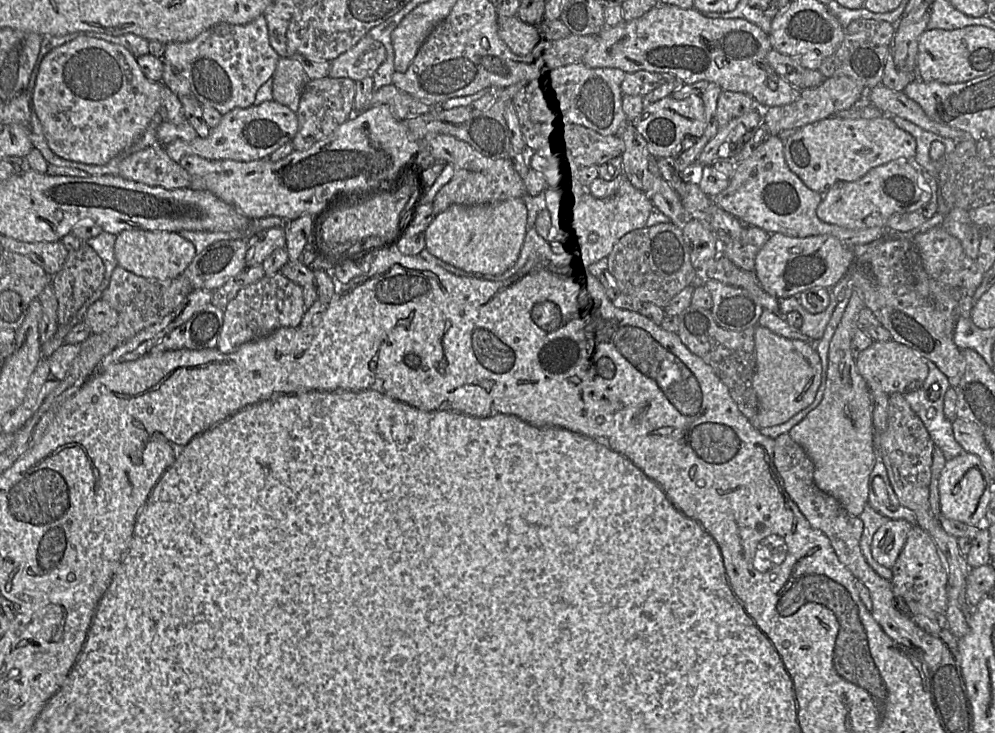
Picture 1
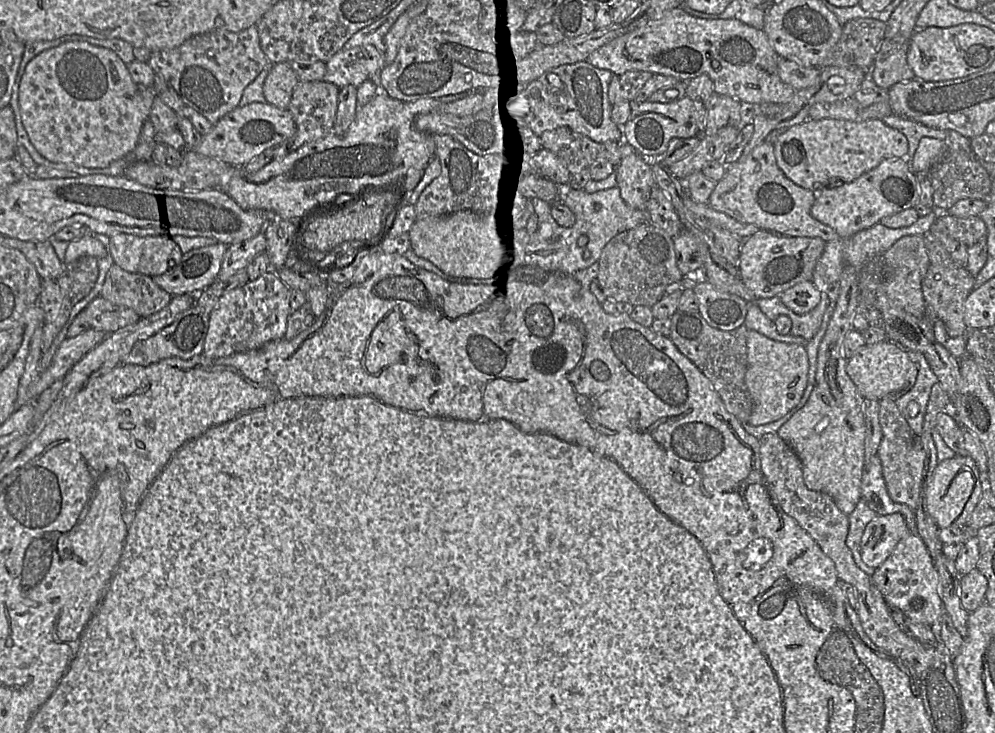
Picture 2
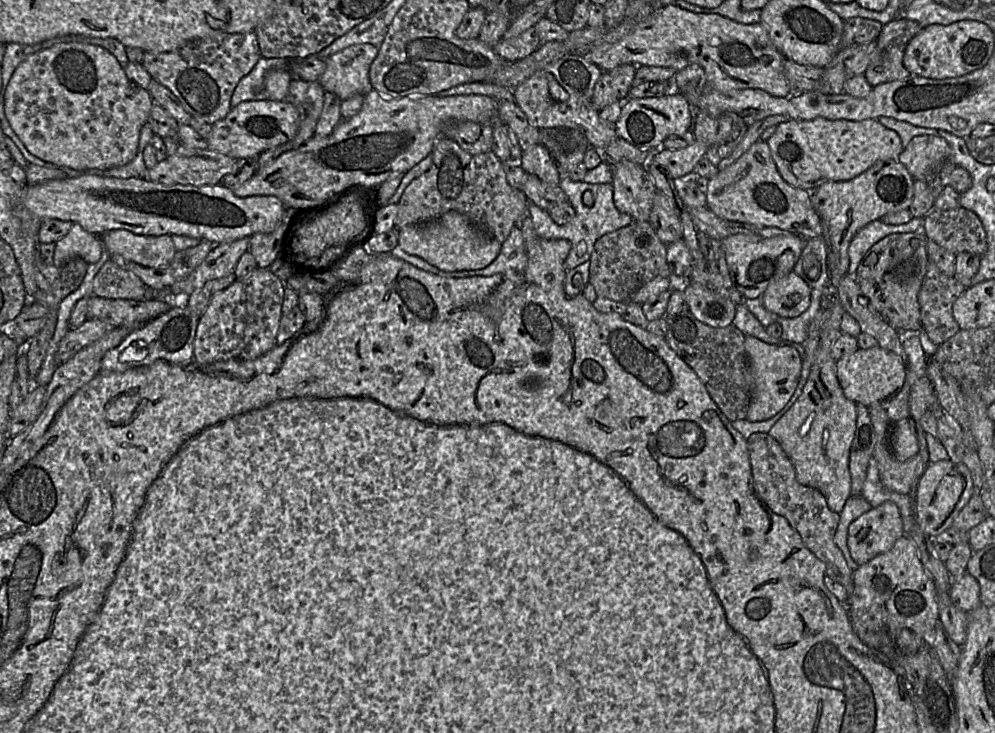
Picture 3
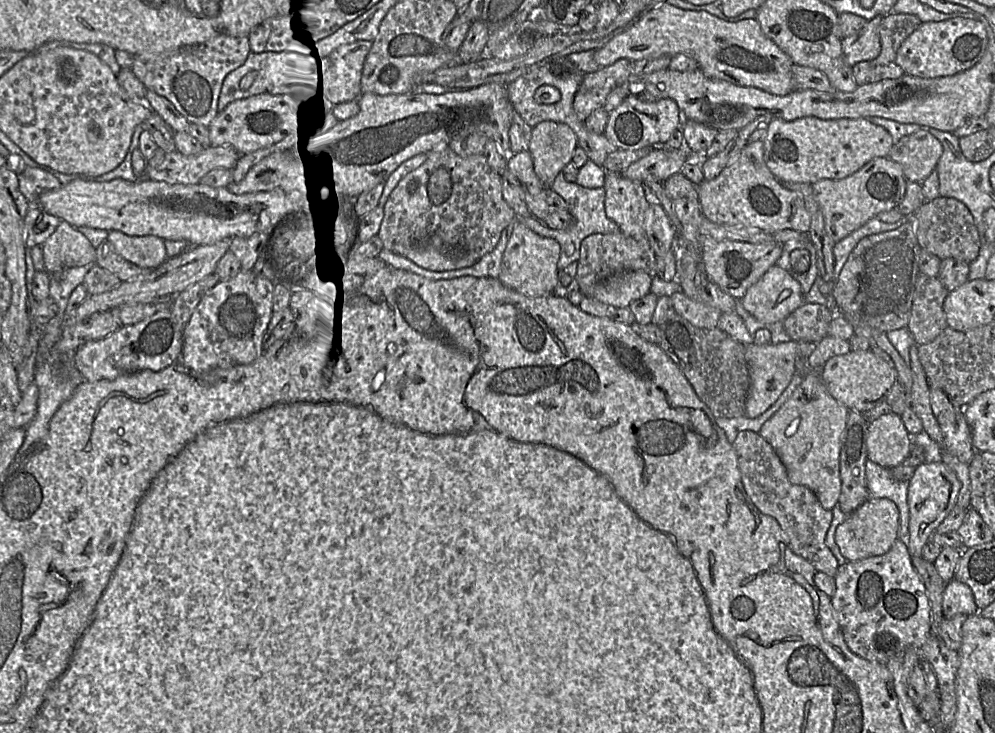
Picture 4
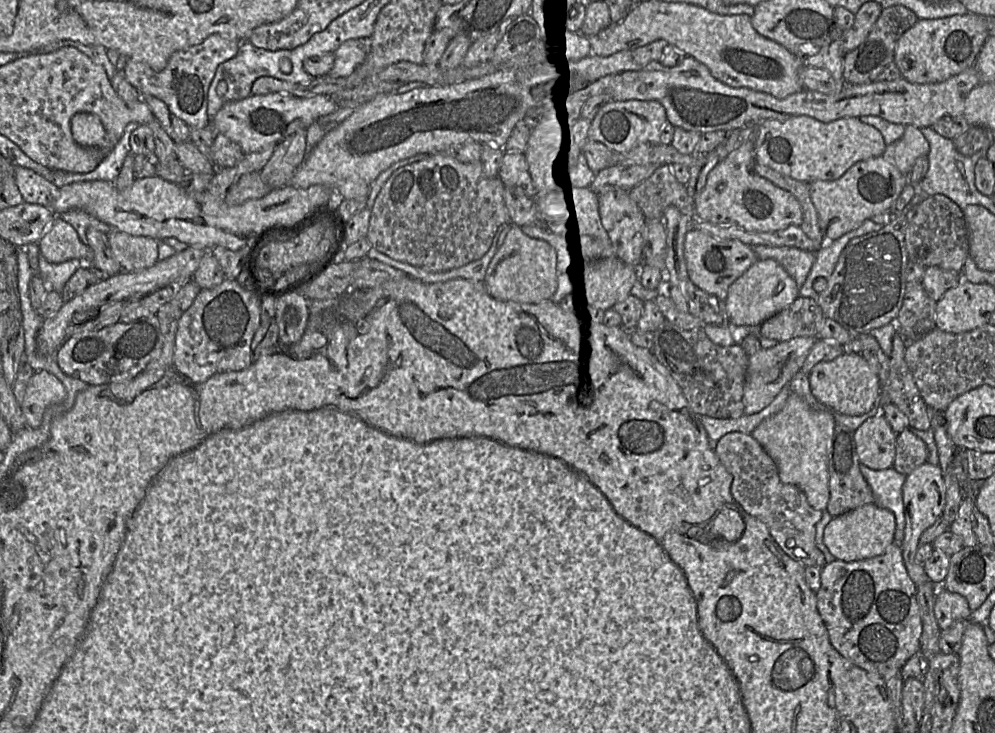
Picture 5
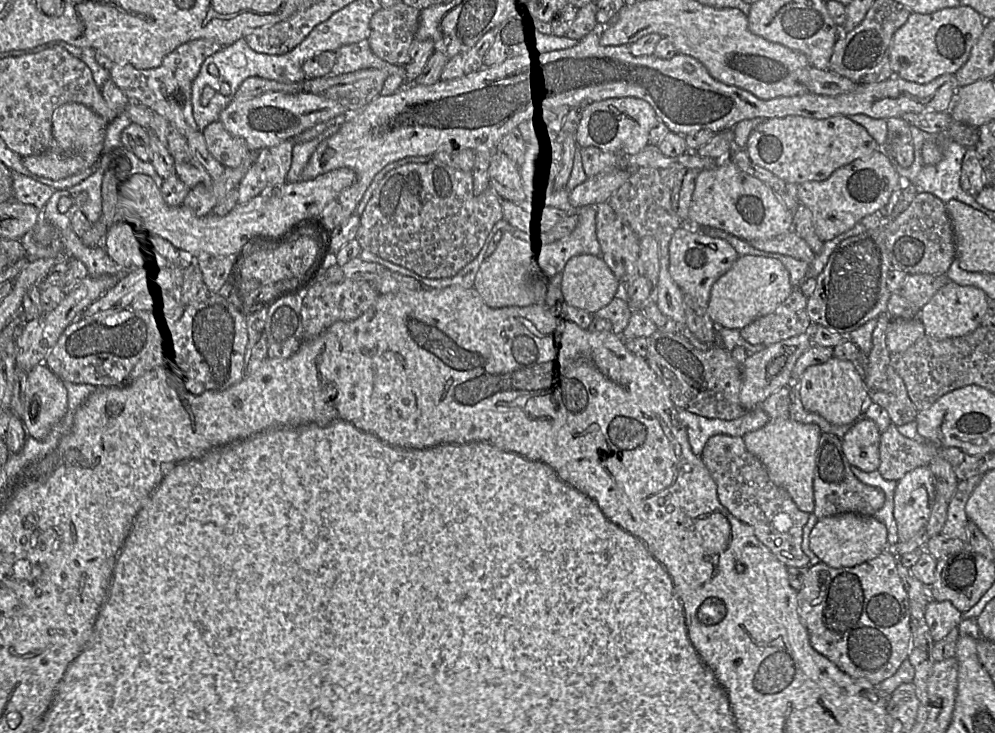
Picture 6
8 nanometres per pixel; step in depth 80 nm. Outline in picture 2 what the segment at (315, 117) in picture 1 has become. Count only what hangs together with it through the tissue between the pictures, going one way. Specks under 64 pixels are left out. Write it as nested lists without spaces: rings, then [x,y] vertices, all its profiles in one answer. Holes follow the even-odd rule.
[[[324,80],[300,81],[295,86],[288,110],[295,121],[296,132],[292,138],[263,152],[270,159],[266,165],[271,161],[281,160],[302,145],[316,141],[332,131],[335,124],[339,91],[340,88],[337,85]]]

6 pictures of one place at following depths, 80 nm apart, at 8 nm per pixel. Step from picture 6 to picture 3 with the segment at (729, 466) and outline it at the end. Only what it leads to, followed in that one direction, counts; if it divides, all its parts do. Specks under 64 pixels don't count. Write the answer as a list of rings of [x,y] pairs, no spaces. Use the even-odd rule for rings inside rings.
[[[753,433],[747,438],[747,446],[751,464],[751,482],[757,496],[772,512],[784,517],[789,522],[791,527],[800,535],[804,545],[824,563],[826,575],[845,586],[850,593],[853,588],[854,570],[849,567],[842,551],[834,542],[840,520],[839,513],[828,507],[827,500],[821,492],[815,488],[802,485],[796,480],[792,462],[780,444],[768,433]]]

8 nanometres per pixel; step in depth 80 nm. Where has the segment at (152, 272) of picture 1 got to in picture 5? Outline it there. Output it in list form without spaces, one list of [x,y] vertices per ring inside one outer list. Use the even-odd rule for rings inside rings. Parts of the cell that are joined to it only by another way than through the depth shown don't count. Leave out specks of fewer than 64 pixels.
[[[117,229],[107,234],[111,251],[124,271],[137,271],[153,266],[158,261],[157,240],[134,236]]]

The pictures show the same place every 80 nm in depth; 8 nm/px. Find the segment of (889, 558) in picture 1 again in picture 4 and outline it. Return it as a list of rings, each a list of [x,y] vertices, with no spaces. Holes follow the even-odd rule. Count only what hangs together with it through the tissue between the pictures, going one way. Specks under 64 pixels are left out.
[[[886,498],[867,500],[837,527],[835,542],[842,556],[849,562],[882,555],[898,539],[899,511],[896,504]]]

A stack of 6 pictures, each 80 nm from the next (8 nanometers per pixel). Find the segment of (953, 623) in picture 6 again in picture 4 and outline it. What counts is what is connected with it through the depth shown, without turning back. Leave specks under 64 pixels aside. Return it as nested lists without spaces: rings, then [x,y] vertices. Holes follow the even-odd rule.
[[[955,579],[946,584],[942,602],[943,618],[952,618],[958,614],[969,616],[979,611],[967,584]]]

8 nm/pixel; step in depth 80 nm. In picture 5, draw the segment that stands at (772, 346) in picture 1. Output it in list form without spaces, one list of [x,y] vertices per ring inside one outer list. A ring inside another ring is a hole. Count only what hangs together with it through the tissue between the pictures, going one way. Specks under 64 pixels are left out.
[[[797,337],[789,341],[779,342],[768,349],[759,349],[748,357],[742,399],[744,414],[751,415],[760,412],[774,400],[783,387],[789,385],[815,342],[816,338],[813,337]]]

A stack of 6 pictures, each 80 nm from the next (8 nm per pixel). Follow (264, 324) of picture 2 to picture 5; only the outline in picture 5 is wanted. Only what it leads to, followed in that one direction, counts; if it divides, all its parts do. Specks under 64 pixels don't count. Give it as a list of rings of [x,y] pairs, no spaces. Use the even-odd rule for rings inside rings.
[[[224,279],[210,289],[200,289],[192,305],[178,321],[173,365],[195,383],[203,383],[217,373],[241,371],[253,362],[251,343],[261,324],[261,298],[257,285],[242,286],[237,280]]]

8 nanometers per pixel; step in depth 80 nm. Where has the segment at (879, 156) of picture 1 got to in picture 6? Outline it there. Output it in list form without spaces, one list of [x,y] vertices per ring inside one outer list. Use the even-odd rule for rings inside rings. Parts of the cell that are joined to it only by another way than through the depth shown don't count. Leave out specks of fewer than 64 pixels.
[[[786,116],[766,119],[750,134],[745,152],[751,161],[792,184],[828,179],[837,169],[879,150],[879,144],[848,116],[826,119]]]

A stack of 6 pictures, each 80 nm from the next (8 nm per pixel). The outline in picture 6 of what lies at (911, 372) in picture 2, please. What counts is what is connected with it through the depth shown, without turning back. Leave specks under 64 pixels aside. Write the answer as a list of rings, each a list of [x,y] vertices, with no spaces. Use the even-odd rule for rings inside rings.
[[[832,357],[809,367],[799,378],[800,398],[804,408],[815,412],[832,424],[842,425],[856,420],[865,410],[868,399],[861,369],[853,362]]]

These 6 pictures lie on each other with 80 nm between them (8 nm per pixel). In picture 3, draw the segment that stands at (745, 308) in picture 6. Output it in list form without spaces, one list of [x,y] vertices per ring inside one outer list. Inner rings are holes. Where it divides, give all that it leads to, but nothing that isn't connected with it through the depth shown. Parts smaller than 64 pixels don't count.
[[[794,272],[771,283],[760,301],[764,308],[782,318],[793,318],[803,314],[811,303],[811,289]]]

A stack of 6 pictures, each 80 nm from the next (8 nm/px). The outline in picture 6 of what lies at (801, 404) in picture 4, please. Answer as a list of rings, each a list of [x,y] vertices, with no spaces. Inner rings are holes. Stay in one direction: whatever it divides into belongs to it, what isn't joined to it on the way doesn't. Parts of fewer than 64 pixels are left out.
[[[790,418],[768,422],[743,436],[747,450],[765,466],[771,481],[785,489],[797,507],[811,514],[814,510],[813,474],[815,454],[823,434],[816,424],[805,424]]]

